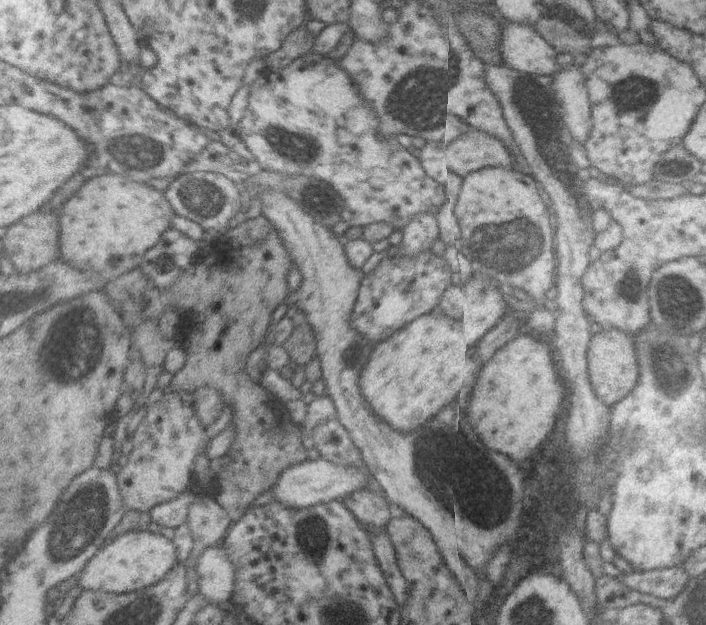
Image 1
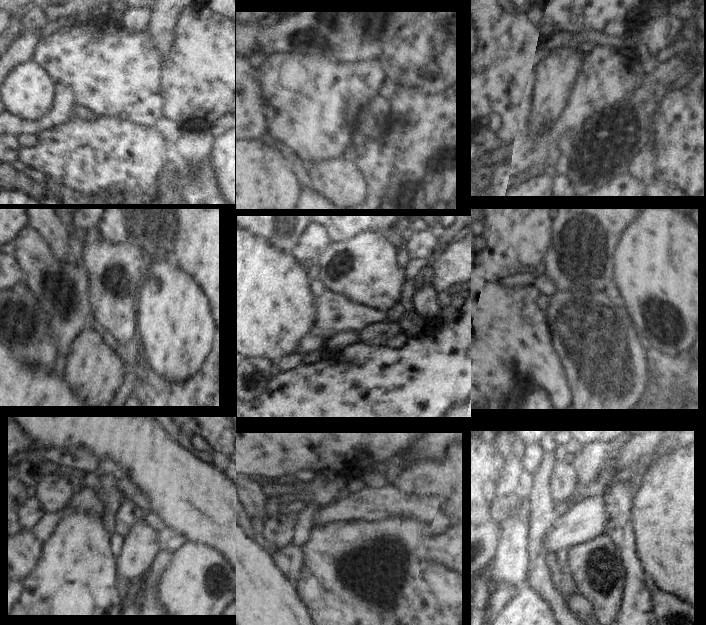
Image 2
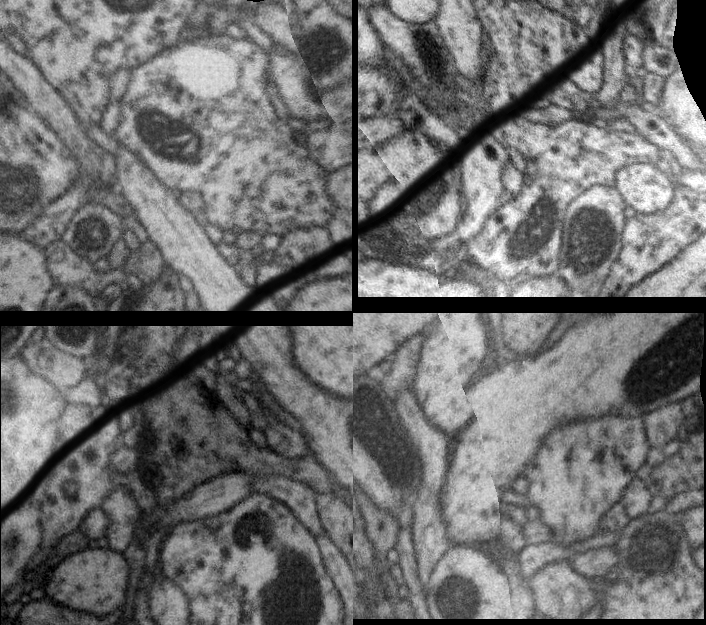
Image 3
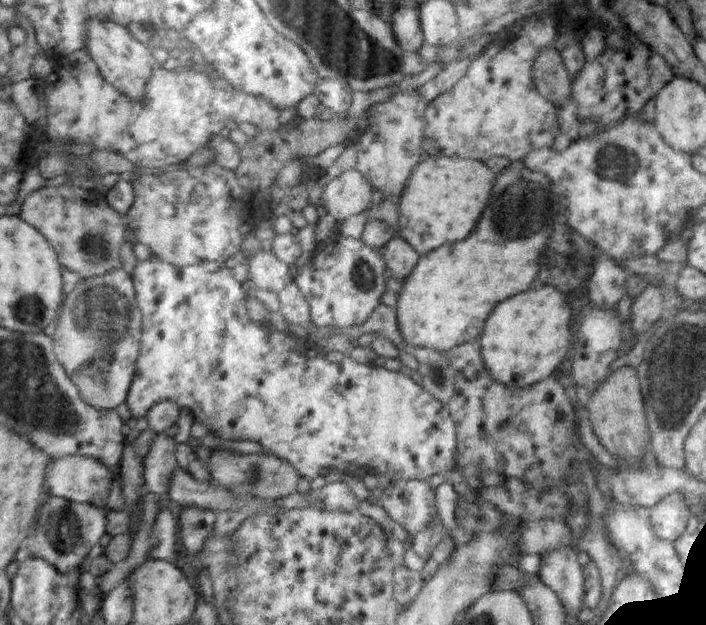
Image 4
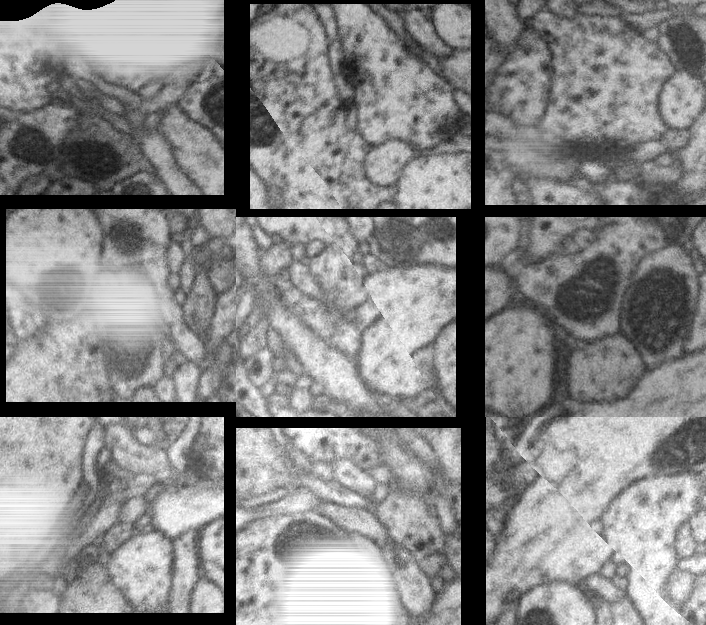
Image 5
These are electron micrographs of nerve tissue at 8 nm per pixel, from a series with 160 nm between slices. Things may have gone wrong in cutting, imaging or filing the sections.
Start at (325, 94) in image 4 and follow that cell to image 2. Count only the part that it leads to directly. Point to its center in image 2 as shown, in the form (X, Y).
(306, 97)

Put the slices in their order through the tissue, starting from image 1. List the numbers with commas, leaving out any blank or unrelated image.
1, 3, 5, 2, 4

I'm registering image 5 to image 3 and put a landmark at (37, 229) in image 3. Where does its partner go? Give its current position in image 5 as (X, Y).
(83, 186)

